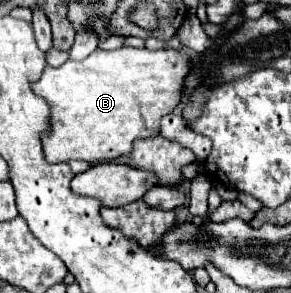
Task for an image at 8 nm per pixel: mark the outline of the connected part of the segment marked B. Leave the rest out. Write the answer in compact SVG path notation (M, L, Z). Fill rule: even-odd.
M118 48L118 50L94 50L88 58L76 62L66 60L62 66L46 66L40 80L32 84L36 96L44 98L50 106L50 130L42 134L44 156L48 162L86 160L90 164L110 162L126 156L132 150L136 138L148 138L158 134L160 118L174 112L180 104L180 86L190 70L190 54L178 50L148 50L148 48Z

